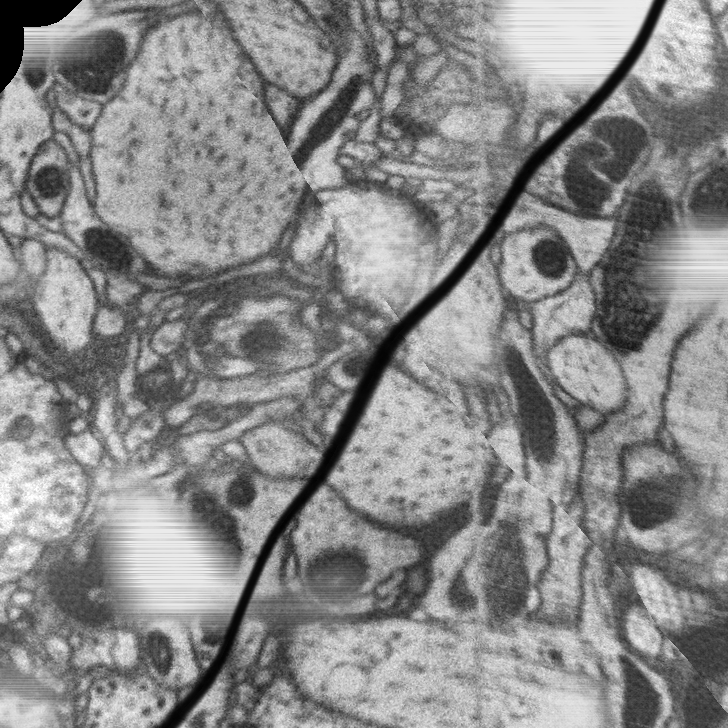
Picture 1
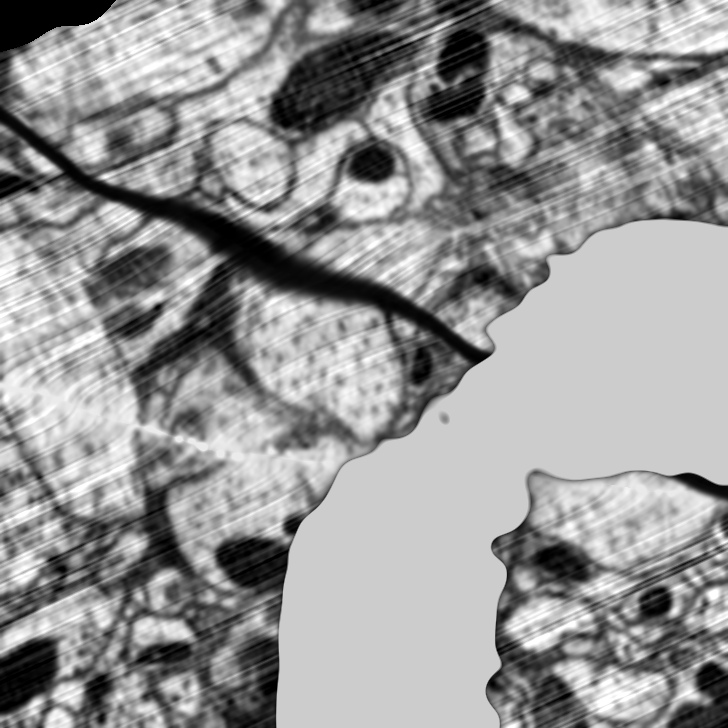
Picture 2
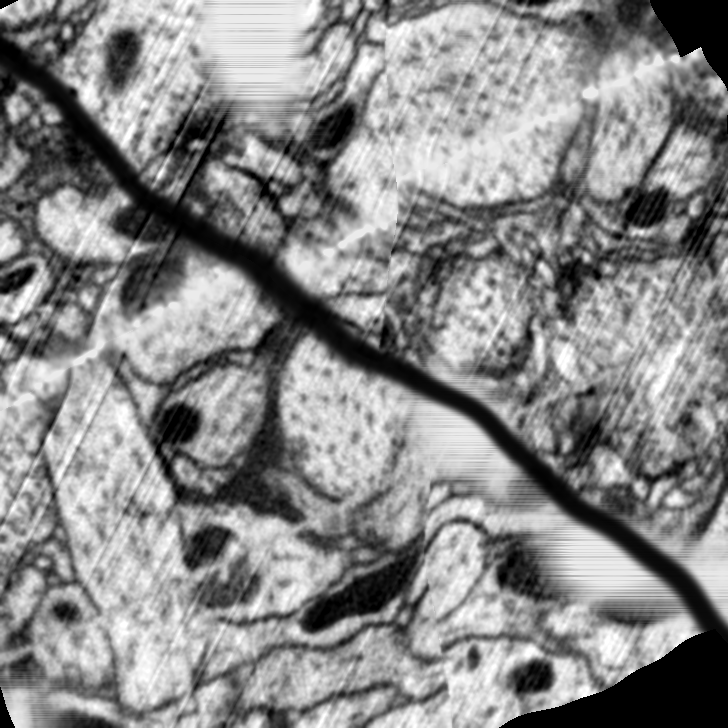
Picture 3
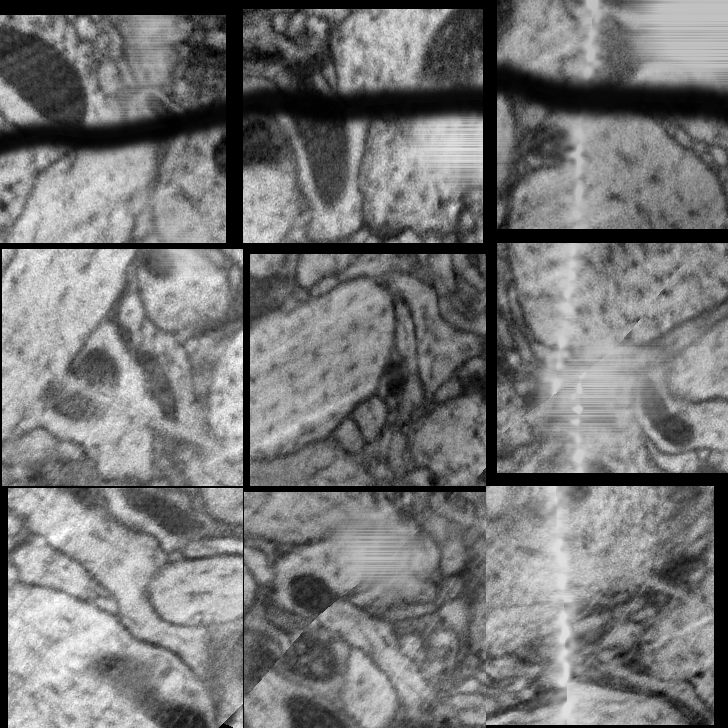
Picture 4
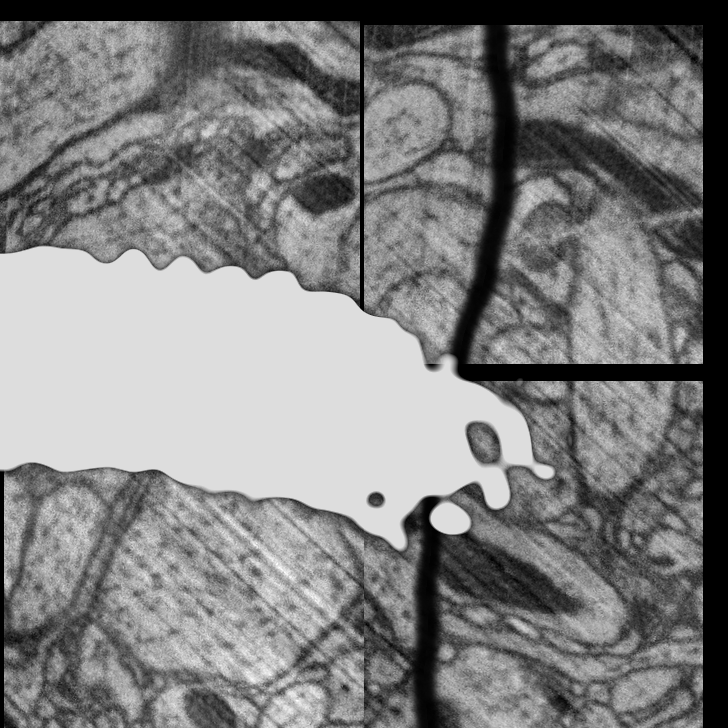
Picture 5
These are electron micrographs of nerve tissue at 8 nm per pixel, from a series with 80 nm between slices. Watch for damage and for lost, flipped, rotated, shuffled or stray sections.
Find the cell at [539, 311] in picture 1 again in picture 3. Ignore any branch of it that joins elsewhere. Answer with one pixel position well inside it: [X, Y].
[501, 523]

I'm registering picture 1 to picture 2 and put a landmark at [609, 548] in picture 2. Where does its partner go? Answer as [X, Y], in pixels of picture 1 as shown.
[119, 210]

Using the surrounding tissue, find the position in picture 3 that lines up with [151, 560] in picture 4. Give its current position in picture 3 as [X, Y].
[381, 638]

